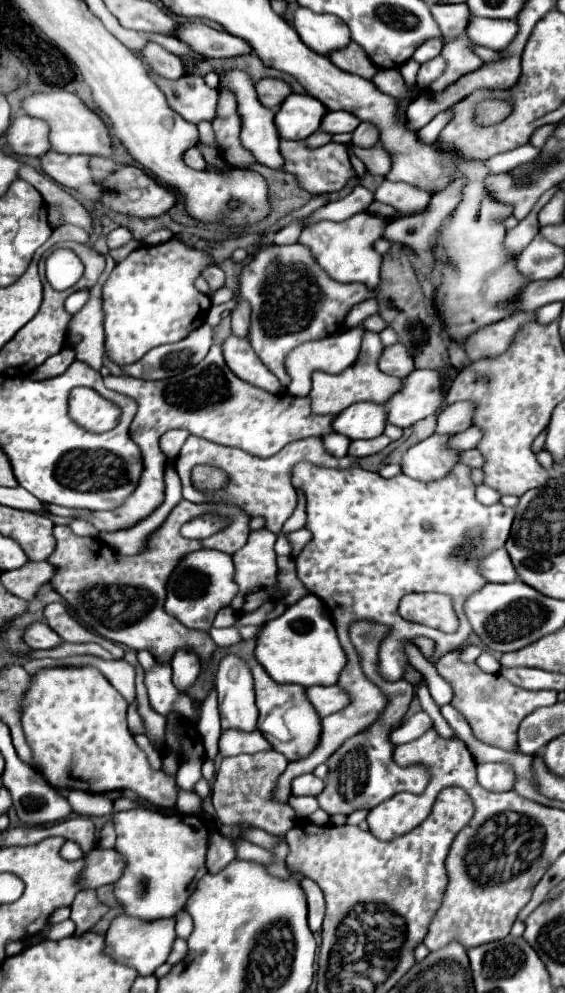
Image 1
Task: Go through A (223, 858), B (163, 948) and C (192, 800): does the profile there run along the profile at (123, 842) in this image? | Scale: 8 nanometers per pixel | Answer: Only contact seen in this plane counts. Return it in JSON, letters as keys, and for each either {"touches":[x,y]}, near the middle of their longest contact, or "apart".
{"A":{"touches":[206,851]},"B":{"touches":[146,918]},"C":{"touches":[187,813]}}

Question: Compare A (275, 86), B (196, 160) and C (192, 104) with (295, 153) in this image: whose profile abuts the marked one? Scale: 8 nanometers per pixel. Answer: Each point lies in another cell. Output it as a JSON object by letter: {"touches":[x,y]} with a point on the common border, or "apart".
{"A":"apart","B":"apart","C":"apart"}

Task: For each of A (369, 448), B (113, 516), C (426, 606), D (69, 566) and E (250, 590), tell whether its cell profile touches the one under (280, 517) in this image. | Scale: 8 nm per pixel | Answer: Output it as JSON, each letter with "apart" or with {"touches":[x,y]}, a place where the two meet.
{"A":{"touches":[353,455]},"B":{"touches":[248,451]},"C":"apart","D":{"touches":[219,502]},"E":{"touches":[271,530]}}

